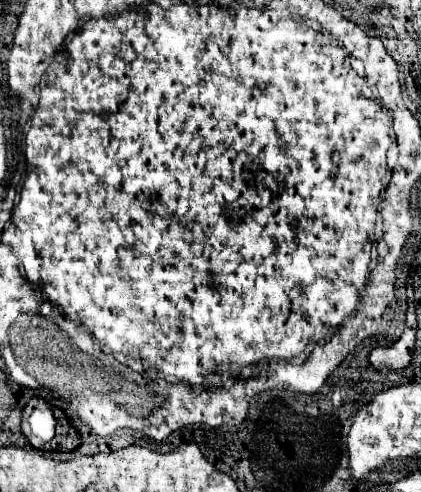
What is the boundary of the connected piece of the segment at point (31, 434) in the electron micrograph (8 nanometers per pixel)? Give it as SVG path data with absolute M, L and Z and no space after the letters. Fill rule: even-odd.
M37 397L32 399L32 405L26 407L22 415L22 433L30 439L33 447L41 449L46 442L52 441L56 437L56 418L51 407L42 409L42 405ZM34 410L34 423L30 427L30 413Z

